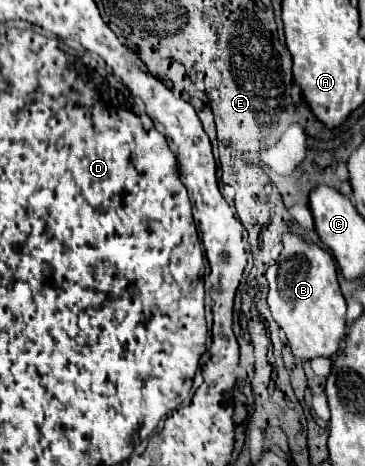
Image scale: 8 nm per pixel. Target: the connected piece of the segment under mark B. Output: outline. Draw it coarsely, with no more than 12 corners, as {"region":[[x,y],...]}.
{"region":[[284,234],[266,272],[298,360],[330,358],[346,328],[334,258]]}

